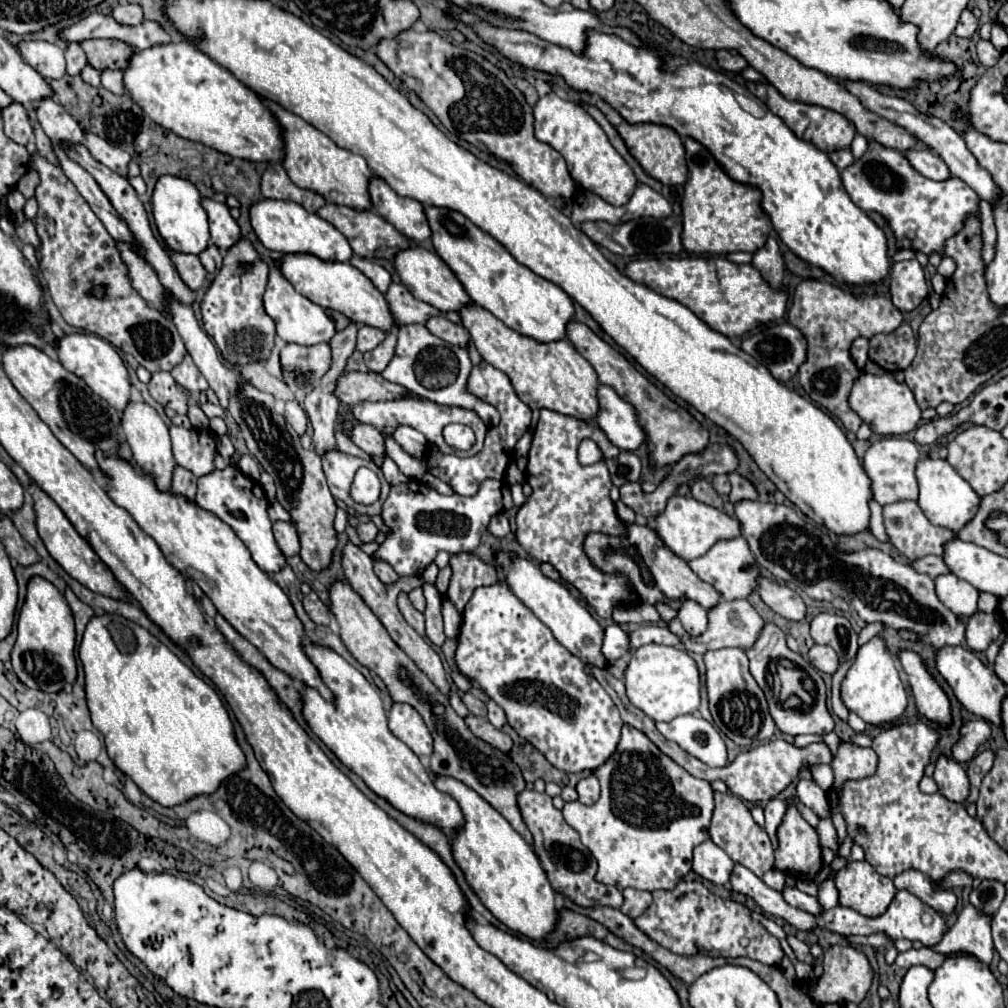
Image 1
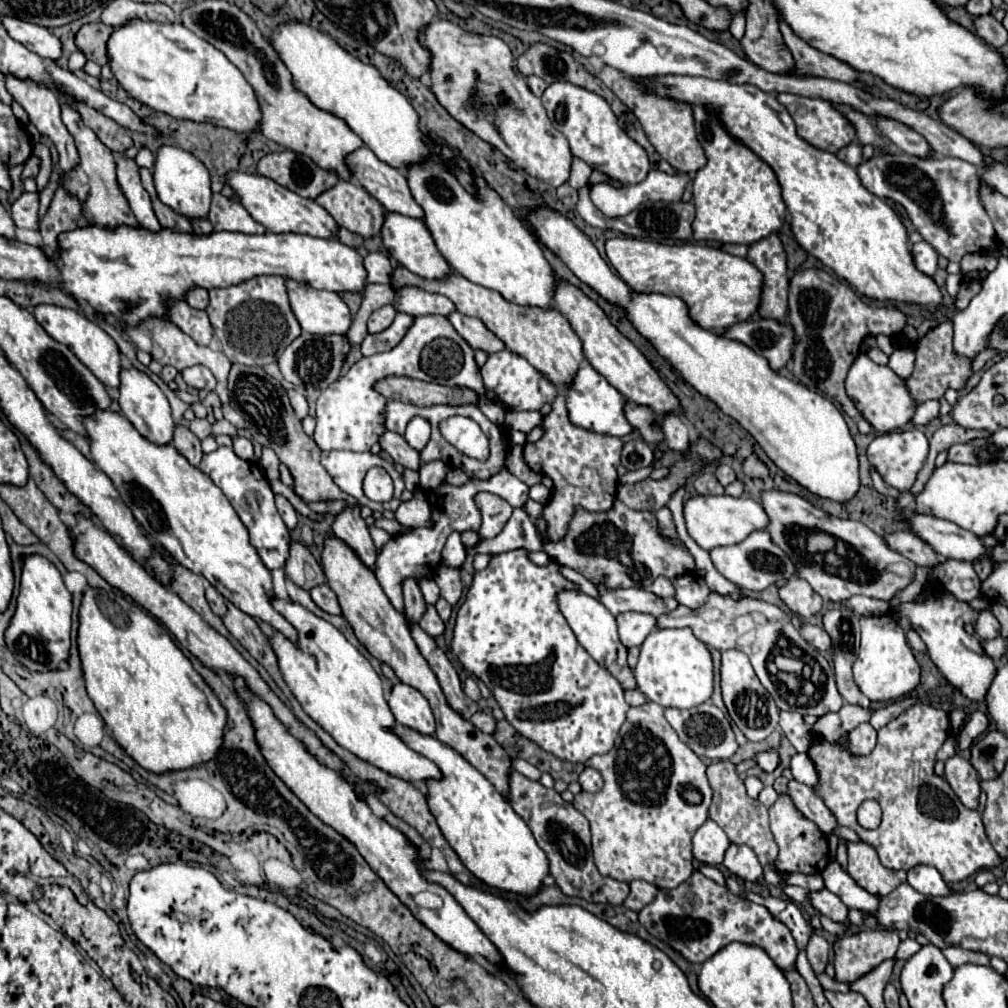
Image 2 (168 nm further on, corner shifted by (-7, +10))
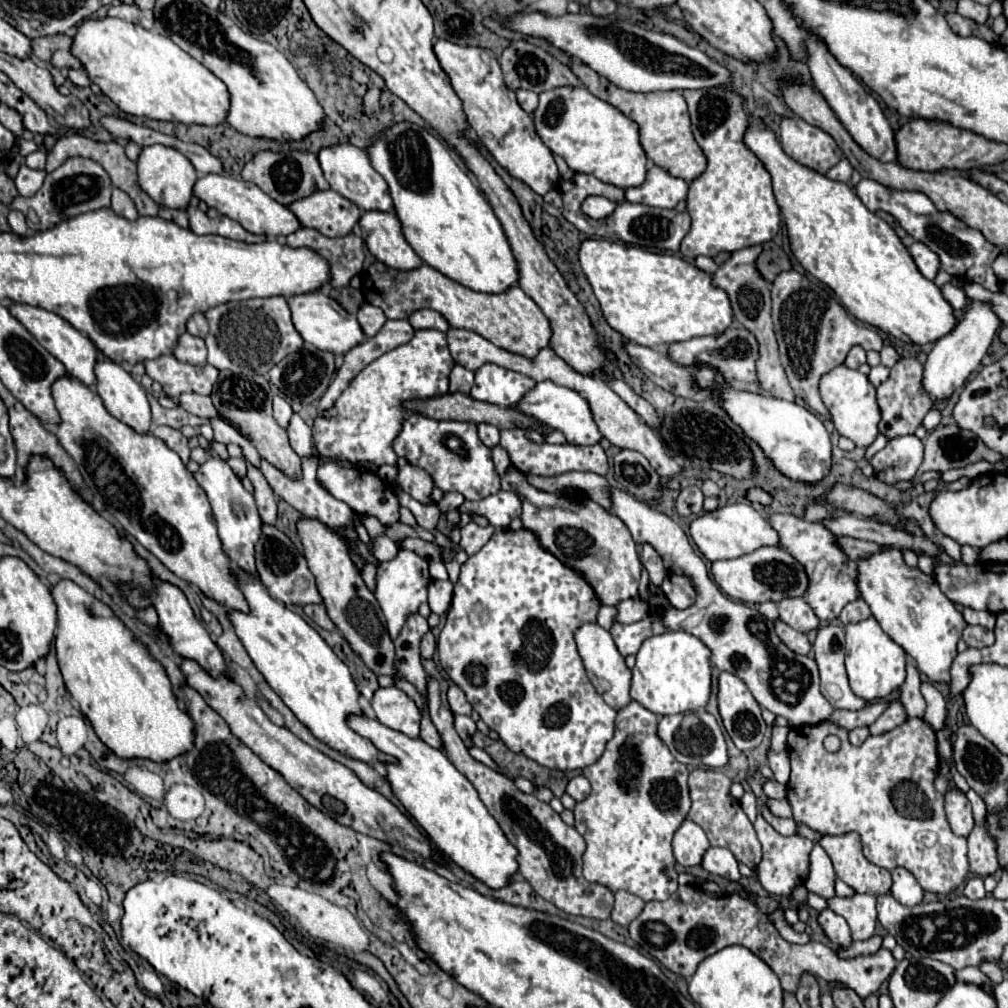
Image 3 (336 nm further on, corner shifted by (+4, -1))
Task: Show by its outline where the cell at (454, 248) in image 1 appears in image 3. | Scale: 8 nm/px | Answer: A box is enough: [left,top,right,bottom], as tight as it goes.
[369,122,517,294]

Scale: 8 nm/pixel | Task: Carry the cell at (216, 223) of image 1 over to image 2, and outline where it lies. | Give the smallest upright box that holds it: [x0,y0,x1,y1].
[208,195,266,233]

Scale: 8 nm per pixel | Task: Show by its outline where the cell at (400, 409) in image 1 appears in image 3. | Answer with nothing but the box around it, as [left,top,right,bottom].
[393,414,499,500]

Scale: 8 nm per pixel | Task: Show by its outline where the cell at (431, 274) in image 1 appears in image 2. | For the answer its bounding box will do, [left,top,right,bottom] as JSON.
[382,211,450,279]

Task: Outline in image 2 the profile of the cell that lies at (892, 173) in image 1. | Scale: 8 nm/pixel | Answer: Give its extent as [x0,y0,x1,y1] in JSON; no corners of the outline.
[858,153,996,261]

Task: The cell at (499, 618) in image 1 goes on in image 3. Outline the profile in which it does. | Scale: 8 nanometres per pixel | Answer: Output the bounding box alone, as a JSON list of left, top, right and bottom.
[437,530,615,772]

